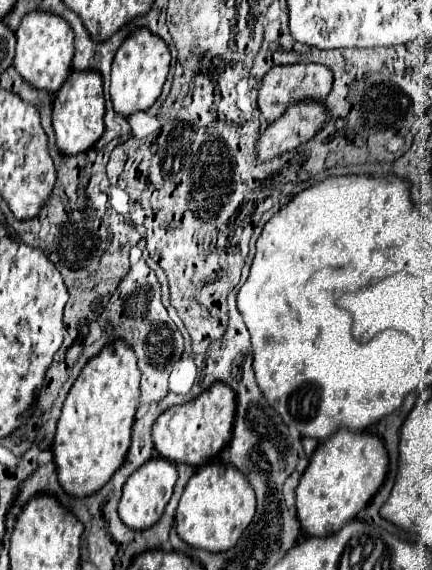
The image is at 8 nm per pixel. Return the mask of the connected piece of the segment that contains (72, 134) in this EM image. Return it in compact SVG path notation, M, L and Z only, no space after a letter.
M73 71L69 75L69 81L63 83L53 101L53 129L57 135L59 151L65 155L89 151L105 131L103 115L105 115L105 97L103 97L103 79L99 77L99 73Z

